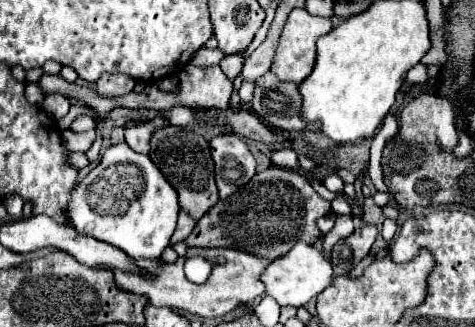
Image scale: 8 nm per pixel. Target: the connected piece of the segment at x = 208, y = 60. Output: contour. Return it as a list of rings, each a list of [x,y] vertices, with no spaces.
[[[200,48],[198,52],[194,52],[194,56],[190,58],[190,64],[192,66],[216,66],[220,64],[220,60],[224,58],[226,54],[224,52],[218,52],[218,50],[208,50],[208,48]]]

